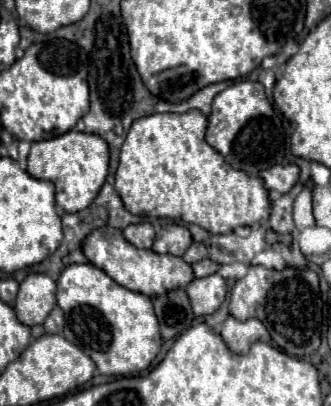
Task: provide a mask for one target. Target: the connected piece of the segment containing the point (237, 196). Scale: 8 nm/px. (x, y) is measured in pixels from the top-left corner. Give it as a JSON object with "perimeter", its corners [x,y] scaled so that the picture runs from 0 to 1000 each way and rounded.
{"perimeter":[[[604,271],[556,281],[453,281],[411,296],[369,355],[363,404],[350,419],[350,468],[387,522],[417,532],[532,537],[598,552],[634,576],[701,571],[713,557],[749,557],[810,542],[816,488],[785,438],[755,438],[743,424],[707,419],[665,374],[653,374],[616,340],[628,291]]]}

